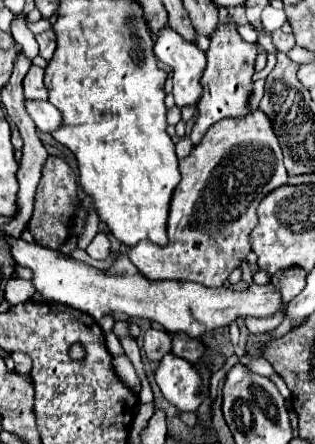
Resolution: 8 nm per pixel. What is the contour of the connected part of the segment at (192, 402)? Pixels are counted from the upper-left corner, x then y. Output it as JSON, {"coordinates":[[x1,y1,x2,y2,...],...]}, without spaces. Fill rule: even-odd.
{"coordinates":[[167,353,159,361,155,381,163,397,181,411,195,411,203,401,197,369,173,353]]}

